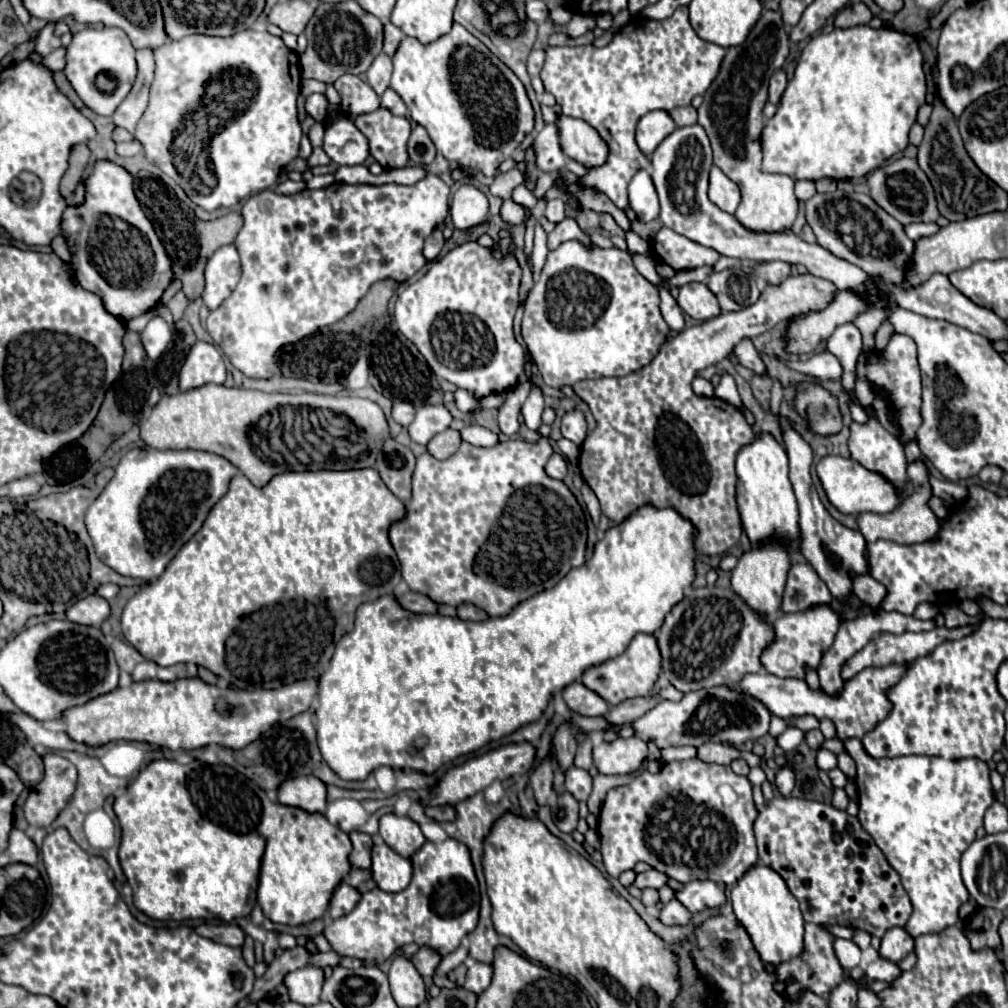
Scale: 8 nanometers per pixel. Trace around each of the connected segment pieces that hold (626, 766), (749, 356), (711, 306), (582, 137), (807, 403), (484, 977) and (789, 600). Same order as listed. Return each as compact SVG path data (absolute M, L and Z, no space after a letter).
M638 736L616 738L614 742L602 742L592 748L592 760L598 772L605 775L630 774L648 756L646 742Z
M744 338L740 344L736 344L736 348L732 350L732 354L738 358L740 364L746 364L746 368L754 370L756 374L766 374L766 366L760 360L754 344L748 338Z
M692 282L692 284L686 284L680 288L678 306L688 316L692 316L694 320L700 320L700 322L710 320L720 314L716 296L712 296L712 292L706 284L698 284L698 282Z
M558 116L556 124L560 148L566 156L582 162L584 166L598 166L606 160L608 148L590 124L570 116Z
M806 382L800 386L796 394L796 410L806 416L810 426L820 434L834 434L842 428L838 402L820 384Z
M472 962L470 968L468 968L468 974L466 974L464 988L468 988L474 994L480 994L480 992L484 992L488 988L490 978L492 978L492 966L490 964Z
M808 562L792 564L782 598L782 612L802 612L808 610L810 606L830 602L832 594L824 584L824 580L820 580L816 570Z

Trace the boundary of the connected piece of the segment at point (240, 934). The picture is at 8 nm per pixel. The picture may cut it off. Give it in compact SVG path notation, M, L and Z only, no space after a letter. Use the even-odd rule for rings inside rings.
M200 924L196 926L196 932L204 938L210 940L218 940L222 944L230 944L230 946L242 946L244 944L244 930L238 928L236 924Z

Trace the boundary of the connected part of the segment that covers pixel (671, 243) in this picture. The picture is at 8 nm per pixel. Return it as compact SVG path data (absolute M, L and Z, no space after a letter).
M660 228L658 234L652 238L652 250L656 256L674 270L698 268L704 264L714 264L718 260L718 252L714 248L704 248L672 228Z

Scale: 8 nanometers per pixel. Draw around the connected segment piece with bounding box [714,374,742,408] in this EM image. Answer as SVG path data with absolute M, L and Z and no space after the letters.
M724 374L724 376L722 376L722 380L720 380L720 384L716 386L714 394L716 394L718 398L722 398L722 400L726 400L726 402L730 402L730 404L734 404L734 406L738 406L738 408L742 406L740 396L738 396L738 392L736 392L734 378L732 378L730 374Z

